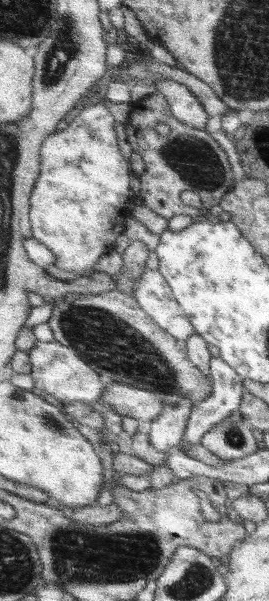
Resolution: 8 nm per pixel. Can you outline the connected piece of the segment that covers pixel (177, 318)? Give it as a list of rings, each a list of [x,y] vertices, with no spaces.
[[[148,268],[142,275],[139,275],[135,284],[133,296],[158,326],[176,339],[186,341],[188,337],[194,335],[195,330],[189,320],[189,314],[173,296],[169,282],[158,269]]]

